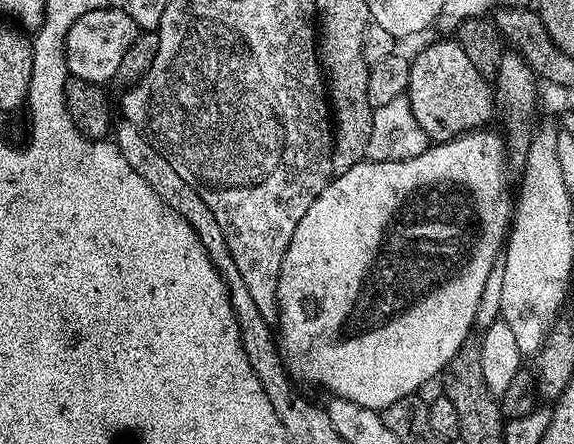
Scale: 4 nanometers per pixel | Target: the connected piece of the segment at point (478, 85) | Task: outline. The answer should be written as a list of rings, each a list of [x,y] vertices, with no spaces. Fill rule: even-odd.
[[[458,40],[435,41],[419,54],[410,58],[411,70],[405,92],[407,102],[413,107],[413,119],[421,123],[421,131],[432,142],[452,141],[463,133],[482,130],[497,113],[497,97],[488,78],[473,67],[473,63],[461,51]]]

